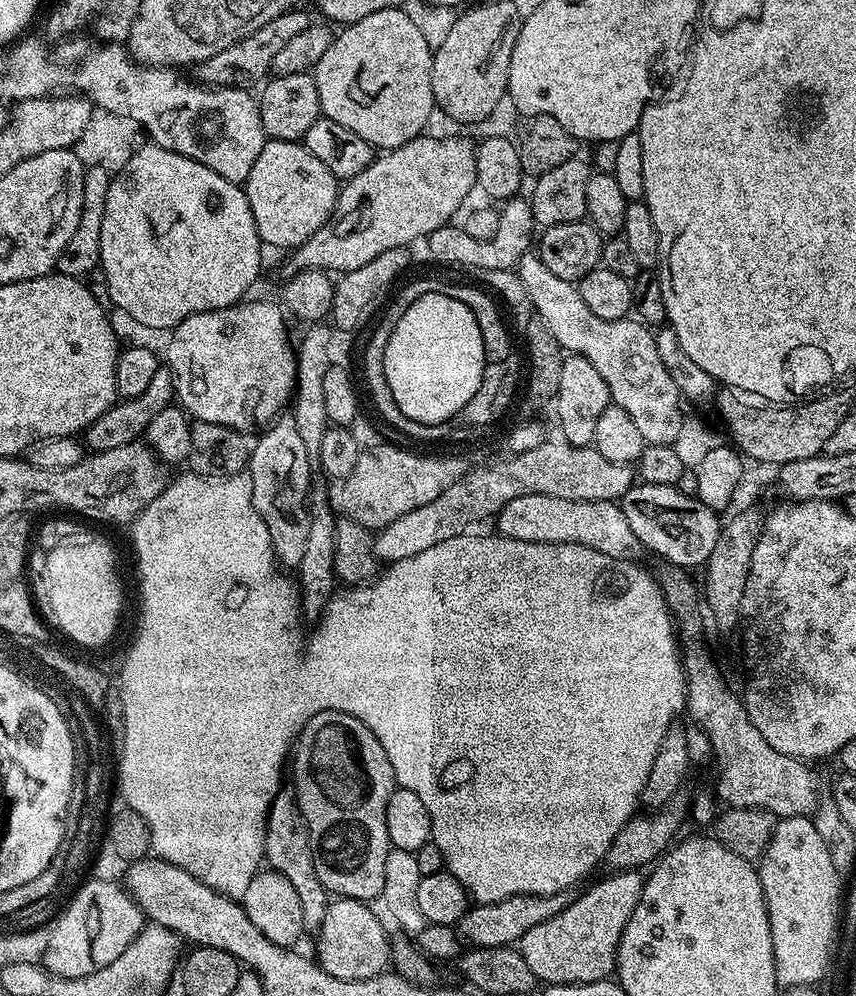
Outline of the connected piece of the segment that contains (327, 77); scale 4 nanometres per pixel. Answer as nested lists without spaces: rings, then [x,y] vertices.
[[[403,7],[378,10],[374,14],[366,14],[366,18],[362,18],[358,22],[341,27],[332,37],[330,50],[326,50],[326,54],[322,54],[322,58],[318,58],[314,69],[316,85],[318,86],[318,102],[323,119],[338,122],[338,126],[346,126],[346,130],[354,130],[354,134],[358,134],[358,138],[366,138],[366,142],[370,142],[373,149],[376,150],[397,148],[406,142],[410,142],[415,136],[421,135],[427,129],[424,127],[427,126],[428,119],[431,118],[432,112],[434,113],[436,108],[434,86],[432,85],[432,53],[434,48],[431,43],[428,45],[423,30],[404,11]]]

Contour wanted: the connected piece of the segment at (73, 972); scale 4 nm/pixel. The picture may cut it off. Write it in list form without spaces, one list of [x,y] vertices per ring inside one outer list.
[[[88,880],[81,886],[80,893],[69,902],[68,909],[57,918],[56,925],[51,925],[42,964],[56,977],[77,980],[110,966],[110,962],[117,960],[135,942],[145,927],[146,917],[123,883],[116,881],[115,884],[112,880]]]

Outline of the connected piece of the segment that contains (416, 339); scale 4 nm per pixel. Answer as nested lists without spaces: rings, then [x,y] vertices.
[[[442,292],[424,293],[420,298],[413,302],[406,314],[402,315],[398,324],[394,327],[394,332],[390,336],[390,342],[386,345],[385,352],[385,374],[386,382],[390,386],[390,394],[394,394],[394,402],[398,402],[398,410],[406,414],[414,422],[424,424],[446,423],[452,416],[458,414],[460,410],[474,397],[474,392],[478,390],[479,382],[482,380],[484,370],[484,347],[482,346],[482,330],[478,330],[478,322],[474,314],[462,302],[458,302],[452,297],[447,297]]]

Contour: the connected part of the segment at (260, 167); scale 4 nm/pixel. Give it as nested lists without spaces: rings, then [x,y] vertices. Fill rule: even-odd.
[[[268,140],[262,154],[250,169],[243,190],[248,195],[254,226],[261,241],[272,248],[295,250],[312,237],[330,218],[336,205],[338,181],[326,170],[319,158],[314,158],[303,143],[295,140]]]

